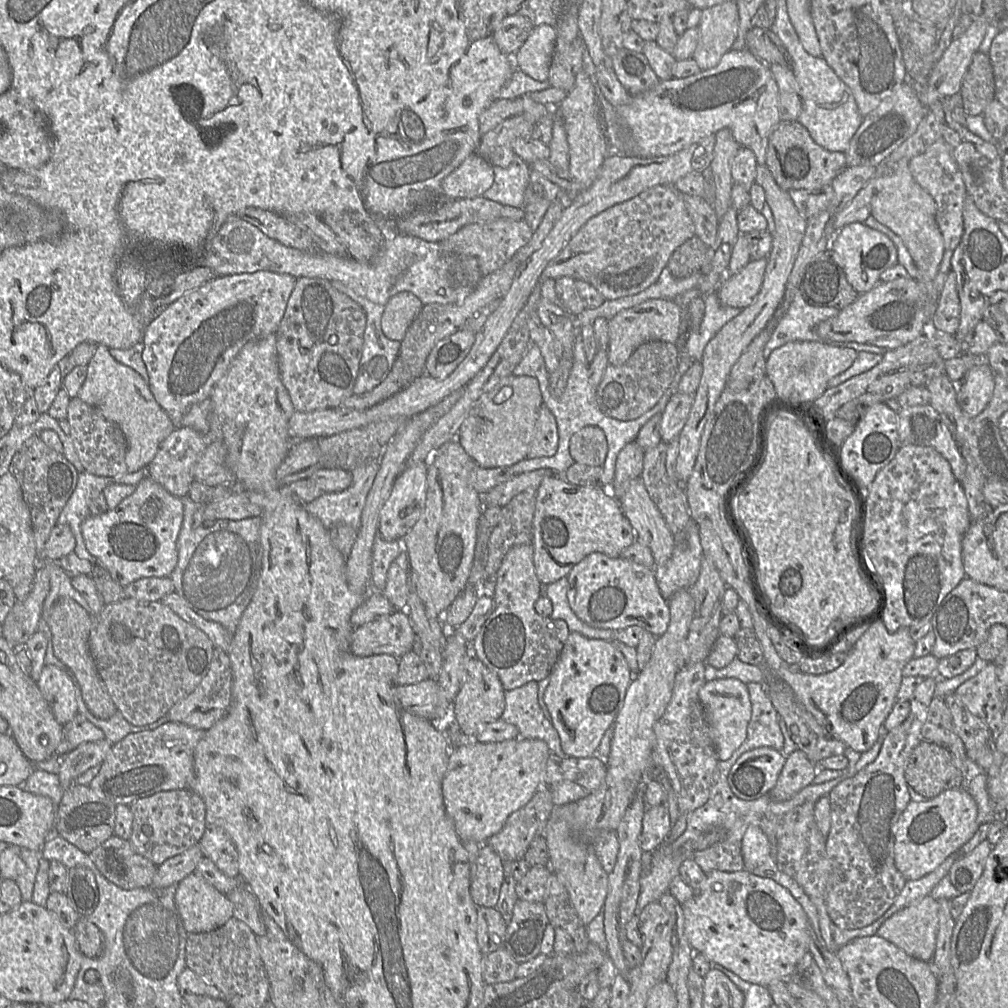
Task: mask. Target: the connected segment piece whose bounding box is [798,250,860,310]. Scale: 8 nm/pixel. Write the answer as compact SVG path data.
M829 250L807 266L798 289L808 304L840 310L860 295L848 282L844 270Z

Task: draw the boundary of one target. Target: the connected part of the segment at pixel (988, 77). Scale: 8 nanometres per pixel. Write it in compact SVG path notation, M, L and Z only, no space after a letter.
M976 52L973 55L959 94L967 116L983 115L987 106L995 99L994 74L988 53Z

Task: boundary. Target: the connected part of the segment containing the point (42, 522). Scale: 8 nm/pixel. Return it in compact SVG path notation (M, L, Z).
M38 435L28 438L14 454L9 472L20 484L23 498L28 505L39 564L44 557L45 543L57 524L61 511L76 488L79 471L63 453L49 448Z

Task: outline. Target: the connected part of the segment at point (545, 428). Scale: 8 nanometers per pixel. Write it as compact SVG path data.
M542 403L535 422L534 434L527 453L530 459L538 457L551 457L558 448L558 428L554 415Z

